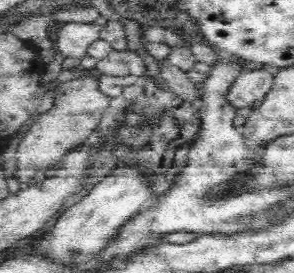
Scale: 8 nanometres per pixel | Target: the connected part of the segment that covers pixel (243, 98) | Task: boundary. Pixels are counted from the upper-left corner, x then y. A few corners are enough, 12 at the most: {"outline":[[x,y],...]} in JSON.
{"outline":[[268,69],[241,72],[224,100],[234,110],[262,101],[273,86]]}

